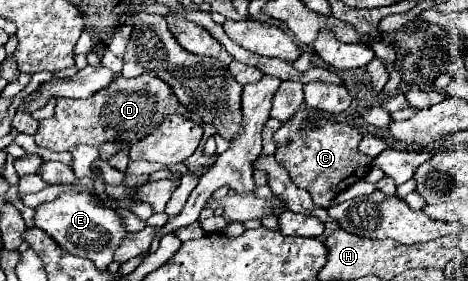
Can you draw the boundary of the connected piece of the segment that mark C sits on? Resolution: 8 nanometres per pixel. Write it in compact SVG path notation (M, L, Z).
M302 106L288 122L280 126L280 130L274 132L274 156L290 172L292 182L310 192L316 206L328 208L330 200L338 192L364 178L372 166L372 158L358 150L360 140L362 134L356 128L332 120L332 116L320 114L320 110L306 110L306 106Z

